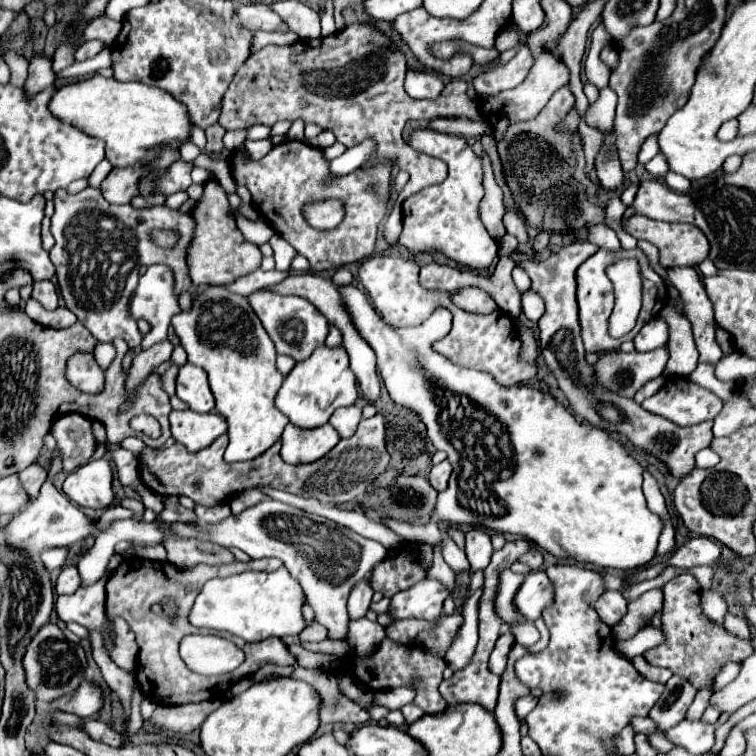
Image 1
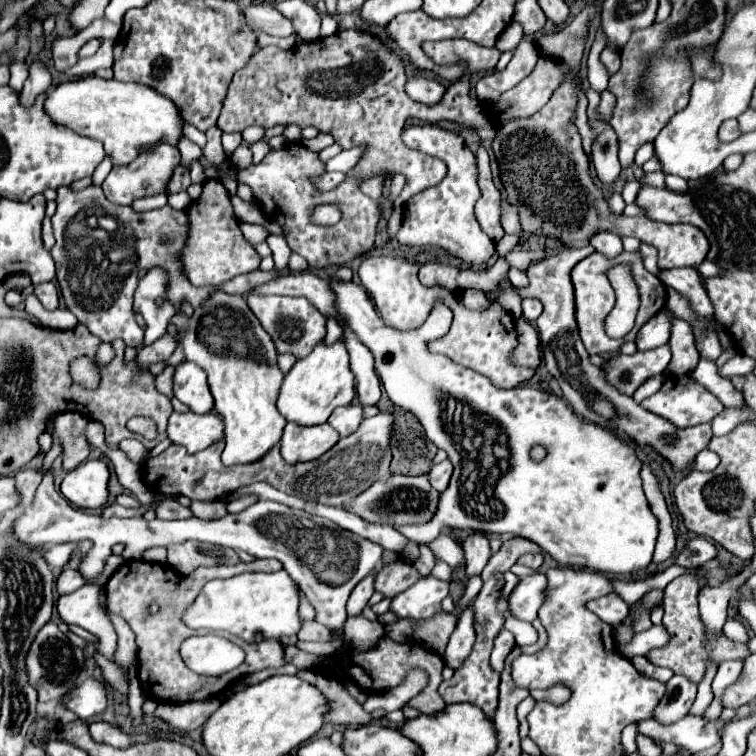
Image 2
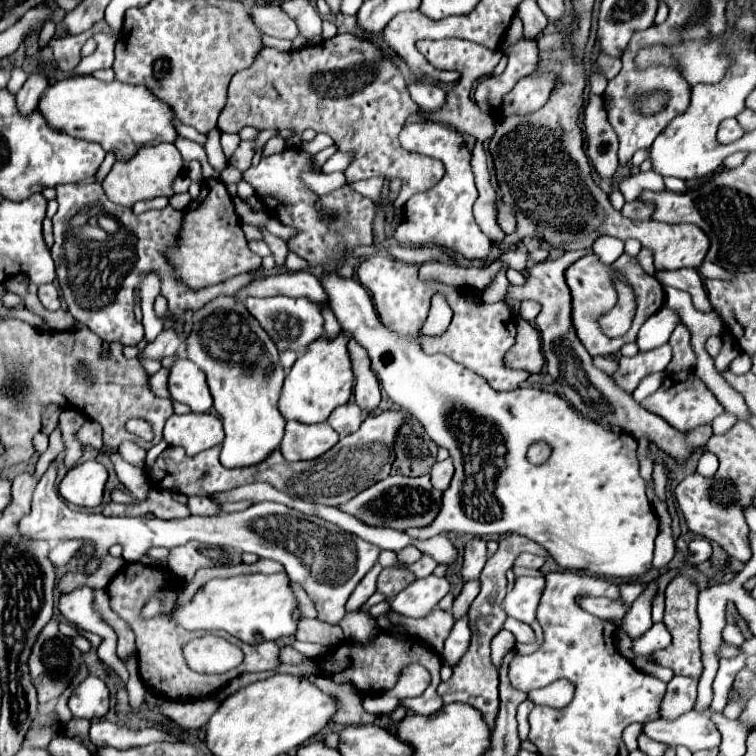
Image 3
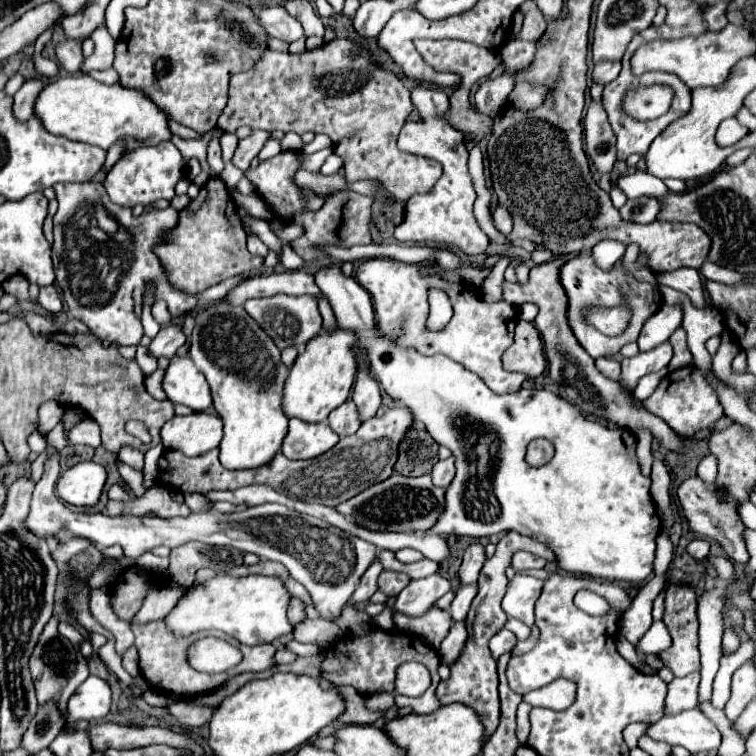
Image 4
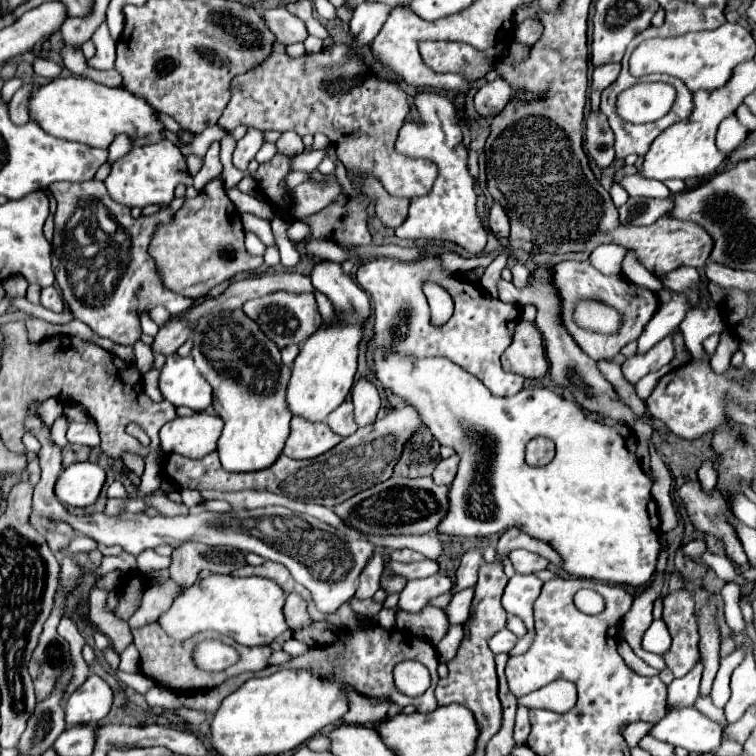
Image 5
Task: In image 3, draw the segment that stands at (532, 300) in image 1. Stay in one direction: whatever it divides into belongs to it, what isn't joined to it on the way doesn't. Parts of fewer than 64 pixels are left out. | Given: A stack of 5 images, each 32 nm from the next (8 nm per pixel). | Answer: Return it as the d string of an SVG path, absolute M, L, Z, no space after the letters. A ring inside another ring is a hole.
M524 300L522 302L522 310L520 310L520 316L528 322L534 322L536 316L540 314L540 304L538 302L532 302L532 300Z

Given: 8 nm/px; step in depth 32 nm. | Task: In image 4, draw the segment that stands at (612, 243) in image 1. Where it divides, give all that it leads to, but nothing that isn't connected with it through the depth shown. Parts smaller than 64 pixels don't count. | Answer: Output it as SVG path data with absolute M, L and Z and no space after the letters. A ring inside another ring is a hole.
M602 240L592 248L592 256L600 268L612 268L624 256L624 244L616 240Z

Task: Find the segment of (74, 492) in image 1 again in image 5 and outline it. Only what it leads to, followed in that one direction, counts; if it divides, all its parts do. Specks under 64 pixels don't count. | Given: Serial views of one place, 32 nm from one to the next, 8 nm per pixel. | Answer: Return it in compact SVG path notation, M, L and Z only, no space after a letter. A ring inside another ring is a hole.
M76 462L62 470L56 482L56 496L68 506L90 506L100 496L106 472L94 462Z

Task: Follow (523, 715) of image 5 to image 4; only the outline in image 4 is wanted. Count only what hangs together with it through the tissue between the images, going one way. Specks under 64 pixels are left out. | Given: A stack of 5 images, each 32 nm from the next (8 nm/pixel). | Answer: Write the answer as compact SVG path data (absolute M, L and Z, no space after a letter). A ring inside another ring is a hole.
M522 702L522 704L520 704L517 709L516 737L518 738L518 740L520 740L520 744L524 744L524 742L526 742L526 738L528 738L530 733L530 710L532 710L532 706L530 706L530 704L526 704L526 702Z

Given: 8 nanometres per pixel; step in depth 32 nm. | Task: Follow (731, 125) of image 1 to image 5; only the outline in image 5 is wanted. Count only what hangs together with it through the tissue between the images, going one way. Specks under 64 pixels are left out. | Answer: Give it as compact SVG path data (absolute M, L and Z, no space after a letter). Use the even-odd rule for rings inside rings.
M728 116L722 120L718 134L716 134L716 146L724 152L730 152L740 146L740 142L750 134L748 128L744 128L736 116Z

